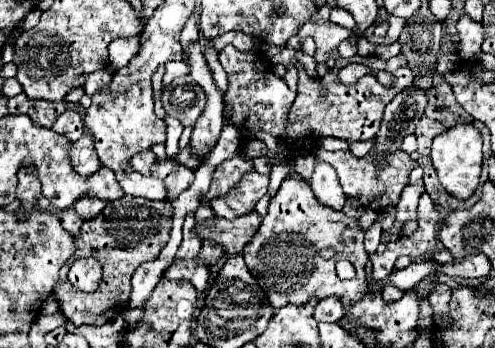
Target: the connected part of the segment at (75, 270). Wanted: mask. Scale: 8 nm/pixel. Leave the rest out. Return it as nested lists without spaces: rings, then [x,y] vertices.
[[[94,258],[74,260],[68,272],[68,280],[82,292],[96,292],[98,280],[102,280],[102,266]]]

